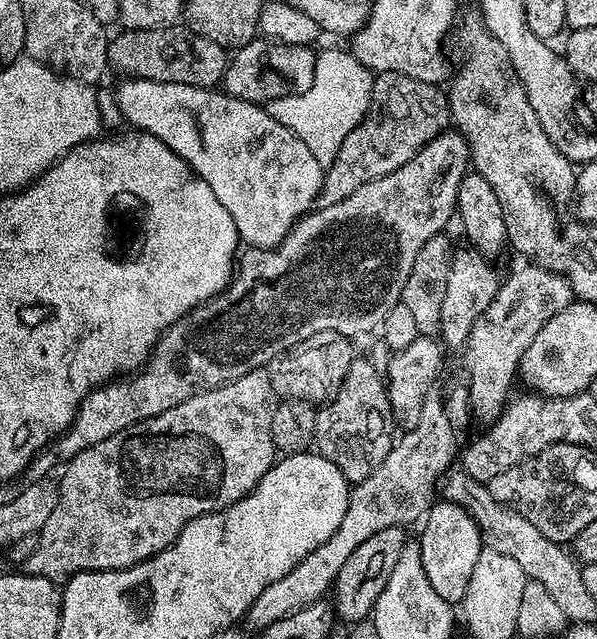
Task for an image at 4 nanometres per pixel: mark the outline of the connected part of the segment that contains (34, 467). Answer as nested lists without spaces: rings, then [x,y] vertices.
[[[455,129],[443,131],[413,159],[406,161],[402,169],[394,169],[394,173],[386,173],[386,177],[378,177],[362,185],[362,189],[354,189],[354,193],[350,193],[346,201],[338,201],[338,205],[317,206],[309,211],[276,247],[245,250],[245,255],[243,252],[239,256],[238,270],[228,287],[170,325],[143,367],[127,377],[101,383],[88,392],[76,411],[76,420],[28,462],[18,476],[19,482],[39,483],[52,474],[55,476],[65,463],[78,457],[82,449],[90,449],[98,445],[98,441],[106,441],[106,437],[114,437],[114,433],[122,433],[122,429],[138,421],[158,417],[158,413],[166,413],[166,409],[174,409],[174,405],[182,405],[182,401],[190,401],[190,397],[198,393],[218,389],[238,377],[246,377],[246,373],[267,368],[274,357],[314,337],[314,333],[329,331],[357,337],[375,327],[377,330],[386,313],[401,302],[406,277],[410,277],[410,269],[414,269],[414,260],[422,245],[426,245],[430,237],[441,234],[451,219],[453,222],[458,211],[456,194],[469,171],[467,140]]]

